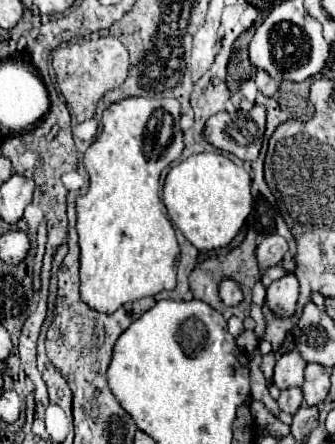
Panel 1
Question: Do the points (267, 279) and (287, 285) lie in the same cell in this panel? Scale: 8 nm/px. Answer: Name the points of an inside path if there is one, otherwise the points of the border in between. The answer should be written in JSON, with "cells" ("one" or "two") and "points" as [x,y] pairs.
{"cells":"two","points":[[266,288],[275,279],[280,279],[285,273],[289,272]]}

